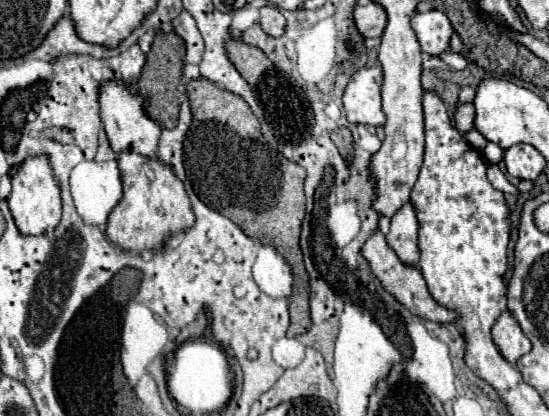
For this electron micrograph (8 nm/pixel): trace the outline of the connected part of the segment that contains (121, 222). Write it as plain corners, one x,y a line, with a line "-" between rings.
124,152
118,156
118,170
124,184
124,196
108,218
106,236
112,244
138,254
144,250
162,250
170,234
182,232
194,224
192,206
182,182
158,158

